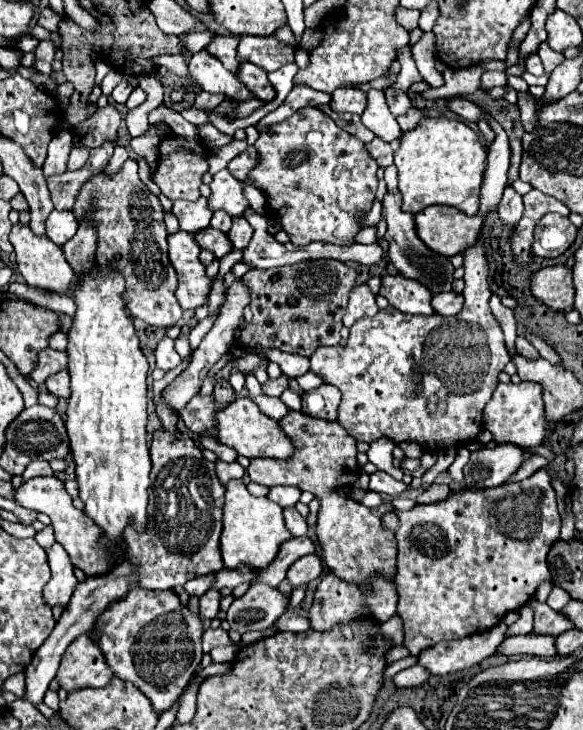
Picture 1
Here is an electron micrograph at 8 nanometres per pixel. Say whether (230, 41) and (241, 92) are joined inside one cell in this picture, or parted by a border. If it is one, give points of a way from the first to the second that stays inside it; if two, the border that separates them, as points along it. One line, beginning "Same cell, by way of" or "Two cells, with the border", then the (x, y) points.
Two cells, with the border (205, 49), (206, 52), (212, 53), (212, 56), (220, 60), (223, 67), (237, 75)

